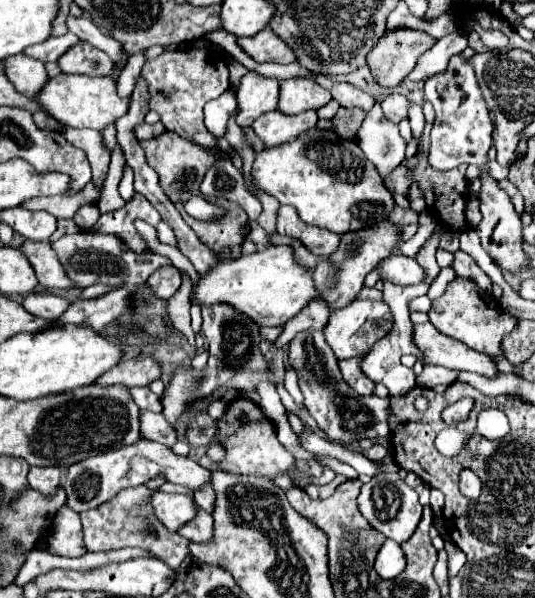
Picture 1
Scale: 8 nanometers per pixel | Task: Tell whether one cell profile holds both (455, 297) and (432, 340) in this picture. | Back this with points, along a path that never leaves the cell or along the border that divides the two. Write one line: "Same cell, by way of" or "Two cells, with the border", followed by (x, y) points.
Two cells, with the border (429, 322), (439, 332), (464, 342), (473, 350), (488, 354), (494, 359)

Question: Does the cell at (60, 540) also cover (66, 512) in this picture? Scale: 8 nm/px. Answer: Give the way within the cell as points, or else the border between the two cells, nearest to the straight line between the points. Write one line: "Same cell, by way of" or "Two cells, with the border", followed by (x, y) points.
Same cell, by way of (66, 526)

